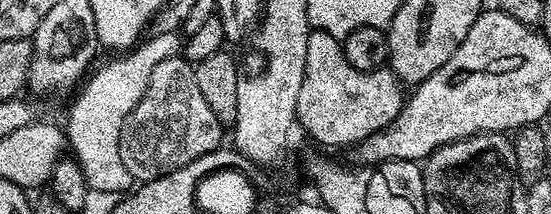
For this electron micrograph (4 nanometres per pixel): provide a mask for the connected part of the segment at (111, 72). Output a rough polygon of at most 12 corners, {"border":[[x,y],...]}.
{"border":[[179,32],[145,36],[83,82],[66,141],[89,189],[124,195],[122,123]]}

